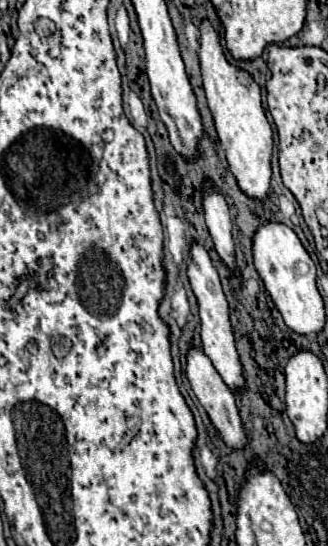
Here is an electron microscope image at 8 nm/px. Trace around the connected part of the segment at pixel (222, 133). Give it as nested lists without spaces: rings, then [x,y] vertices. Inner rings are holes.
[[[202,19],[198,25],[200,31],[200,69],[202,81],[206,89],[206,99],[216,123],[218,137],[224,145],[226,159],[230,163],[230,171],[234,173],[240,189],[254,197],[264,199],[270,193],[270,159],[272,159],[272,127],[264,115],[260,101],[260,87],[244,69],[228,63],[224,49],[220,45],[218,31],[212,27],[208,19]]]

